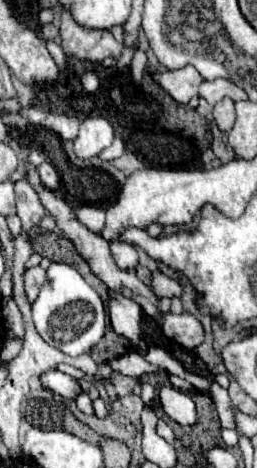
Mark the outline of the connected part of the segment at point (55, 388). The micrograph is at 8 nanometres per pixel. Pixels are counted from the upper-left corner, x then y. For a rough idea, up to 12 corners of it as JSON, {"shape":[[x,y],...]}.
{"shape":[[47,372],[43,386],[63,398],[75,400],[83,394],[75,378],[59,372]]}

